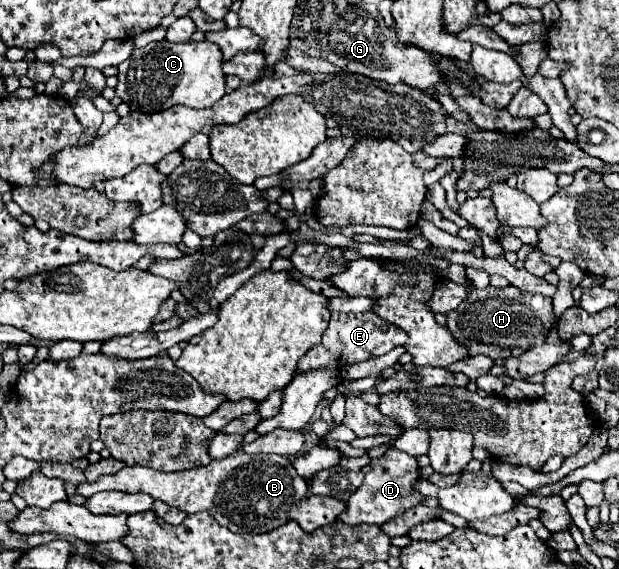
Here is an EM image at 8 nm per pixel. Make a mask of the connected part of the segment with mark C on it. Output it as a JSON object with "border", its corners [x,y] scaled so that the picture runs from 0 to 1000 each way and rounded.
{"border":[[[271,70],[242,74],[233,84],[220,84],[207,105],[191,112],[191,151],[187,169],[197,172],[213,193],[226,197],[255,197],[284,183],[297,183],[307,190],[342,190],[365,165],[365,134],[359,127],[359,91],[349,77],[339,74],[300,74],[281,77]]]}

